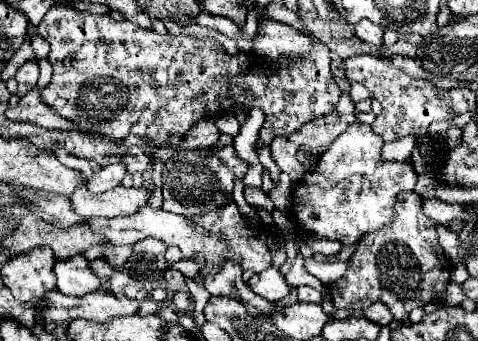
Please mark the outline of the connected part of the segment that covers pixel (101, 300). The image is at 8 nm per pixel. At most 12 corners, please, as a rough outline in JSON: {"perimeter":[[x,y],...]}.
{"perimeter":[[51,290],[45,322],[105,322],[139,312],[137,300],[95,290],[81,298]]}

